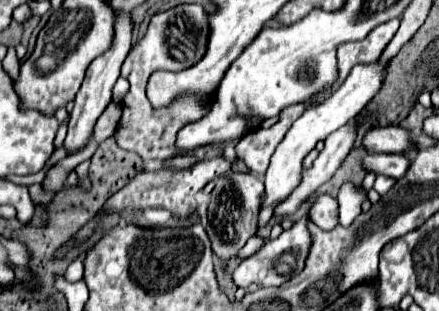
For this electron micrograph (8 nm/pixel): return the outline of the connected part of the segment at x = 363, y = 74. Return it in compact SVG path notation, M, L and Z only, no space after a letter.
M374 61L368 65L354 65L350 75L344 79L344 83L330 93L330 97L326 97L326 101L306 109L306 113L302 113L294 125L290 127L290 131L286 133L286 137L280 141L280 145L276 147L270 167L266 171L266 205L272 205L276 201L282 201L290 195L290 191L294 191L298 187L298 183L302 181L302 161L304 157L320 143L324 141L330 133L334 133L336 129L340 129L342 125L346 125L346 121L354 119L372 99L374 95L380 91L382 81L386 77L386 63Z

